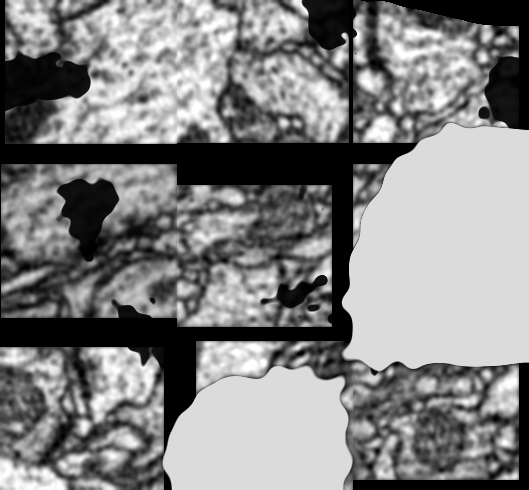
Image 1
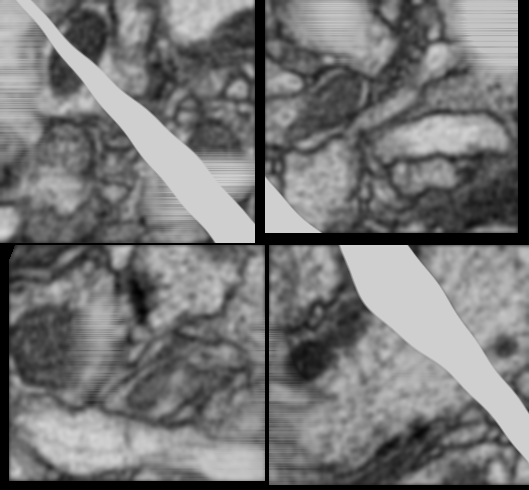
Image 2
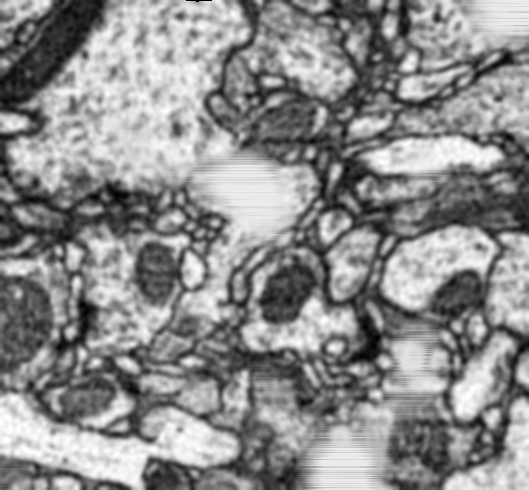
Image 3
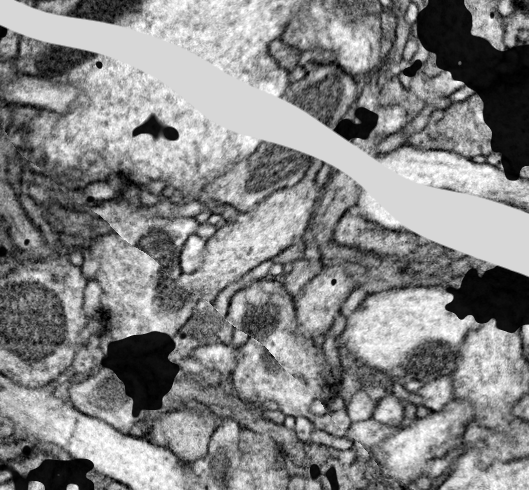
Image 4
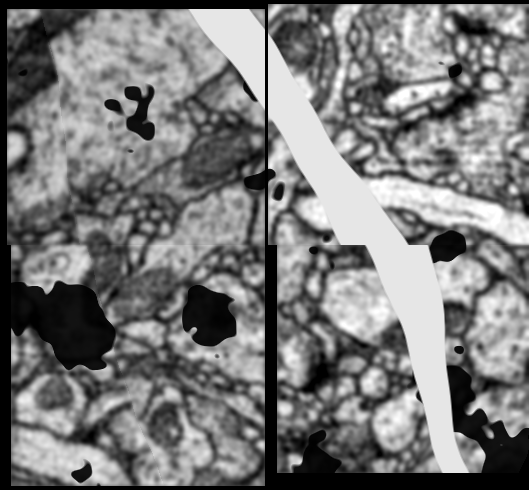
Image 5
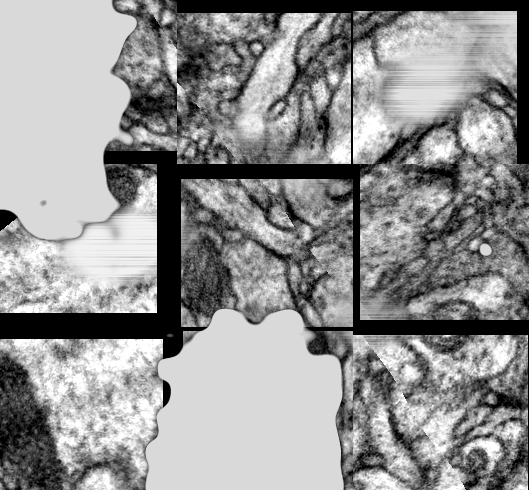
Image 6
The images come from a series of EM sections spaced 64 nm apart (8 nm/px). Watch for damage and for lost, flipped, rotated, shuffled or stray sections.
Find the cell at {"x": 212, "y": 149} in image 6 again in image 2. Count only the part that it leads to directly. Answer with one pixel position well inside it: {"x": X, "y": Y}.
{"x": 393, "y": 103}

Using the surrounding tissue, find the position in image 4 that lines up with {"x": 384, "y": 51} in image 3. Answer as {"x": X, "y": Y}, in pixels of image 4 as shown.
{"x": 404, "y": 37}

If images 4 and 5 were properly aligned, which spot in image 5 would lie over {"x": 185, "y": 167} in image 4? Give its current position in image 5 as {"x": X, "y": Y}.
{"x": 125, "y": 158}

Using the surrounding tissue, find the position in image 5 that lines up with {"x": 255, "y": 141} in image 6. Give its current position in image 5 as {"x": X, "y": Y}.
{"x": 321, "y": 220}

